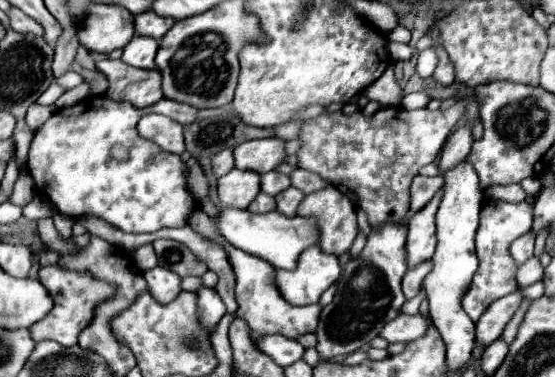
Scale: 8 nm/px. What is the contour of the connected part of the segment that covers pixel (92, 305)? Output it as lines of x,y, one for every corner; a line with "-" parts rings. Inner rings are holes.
58,264
54,266
46,266
46,268
40,268
38,272
38,278
42,280
42,284
46,284
50,296
54,298
54,308
42,318
38,320
30,332
32,332
32,338
36,342
42,342
42,340
54,340
62,346
74,346
78,342
78,336
84,328
90,326
92,318
94,318
94,310
100,302
108,300
110,296
114,296
114,286
110,282
104,282
104,280
96,280
90,272
76,272
76,270
68,270
68,268
62,268

